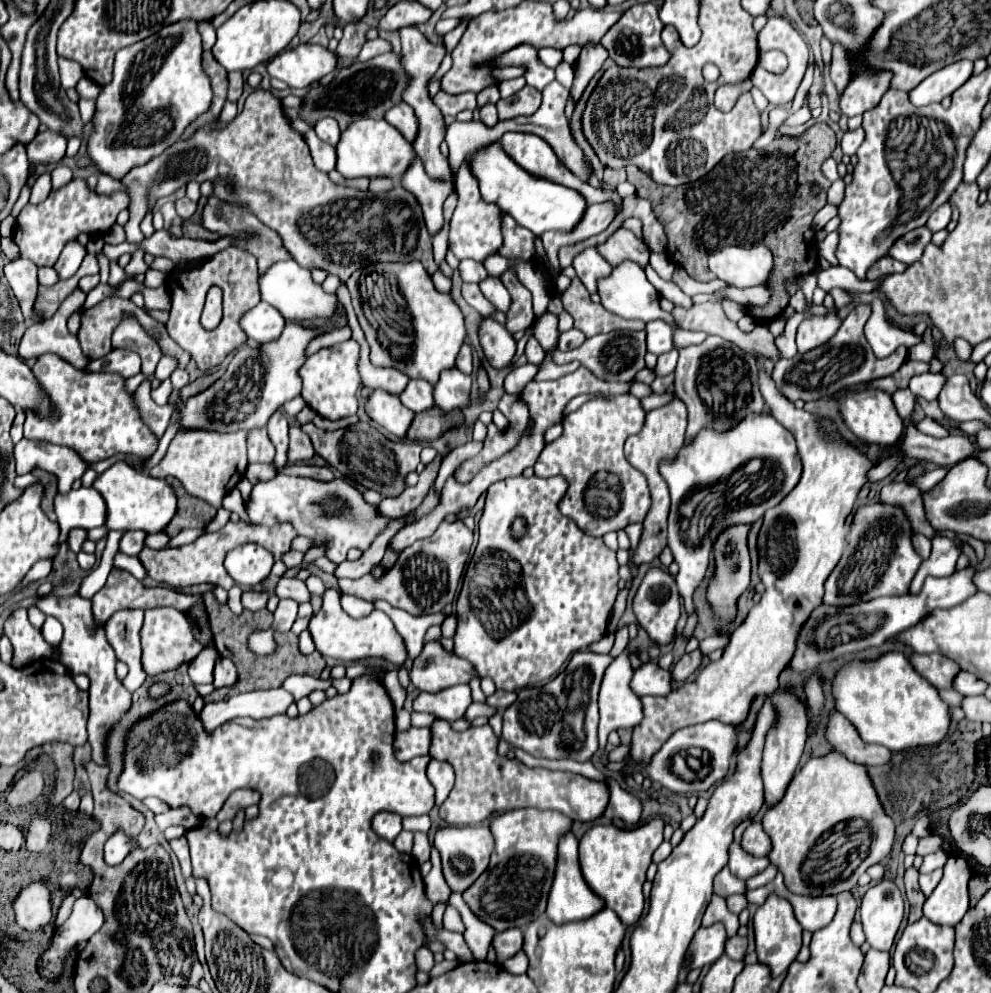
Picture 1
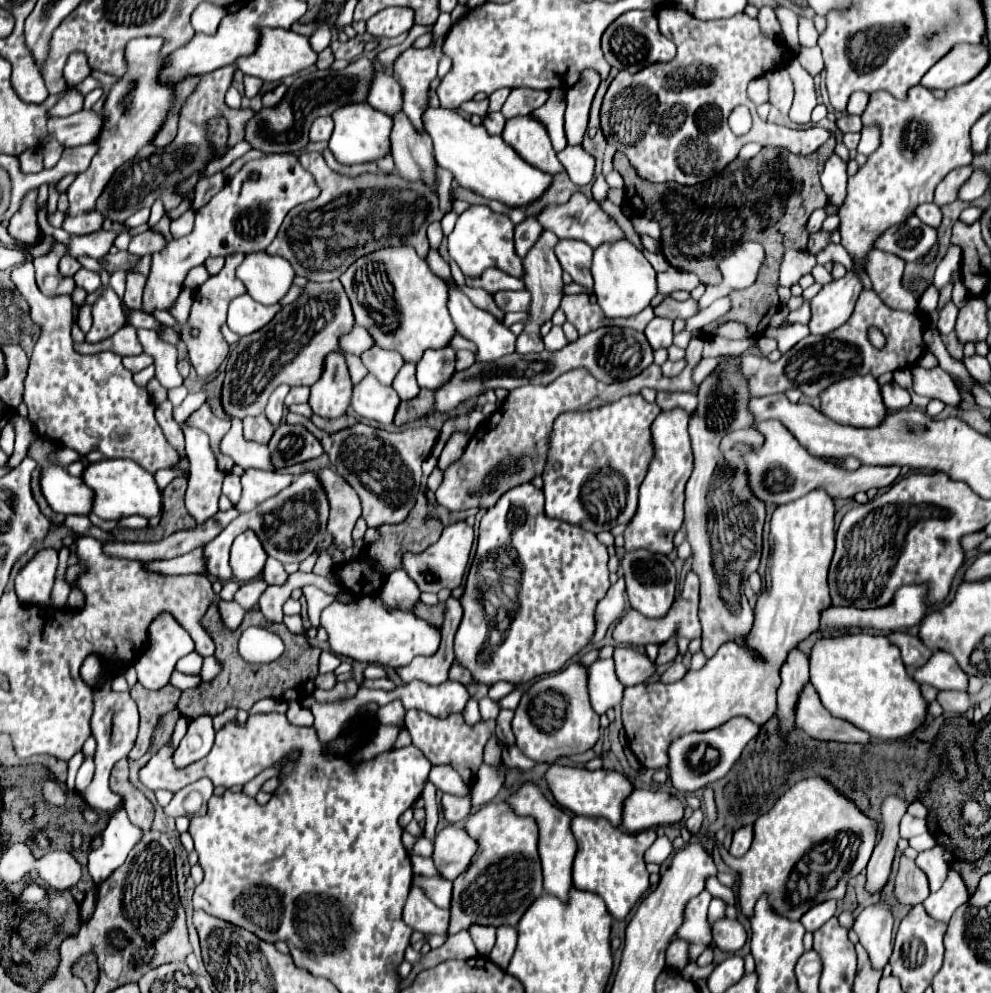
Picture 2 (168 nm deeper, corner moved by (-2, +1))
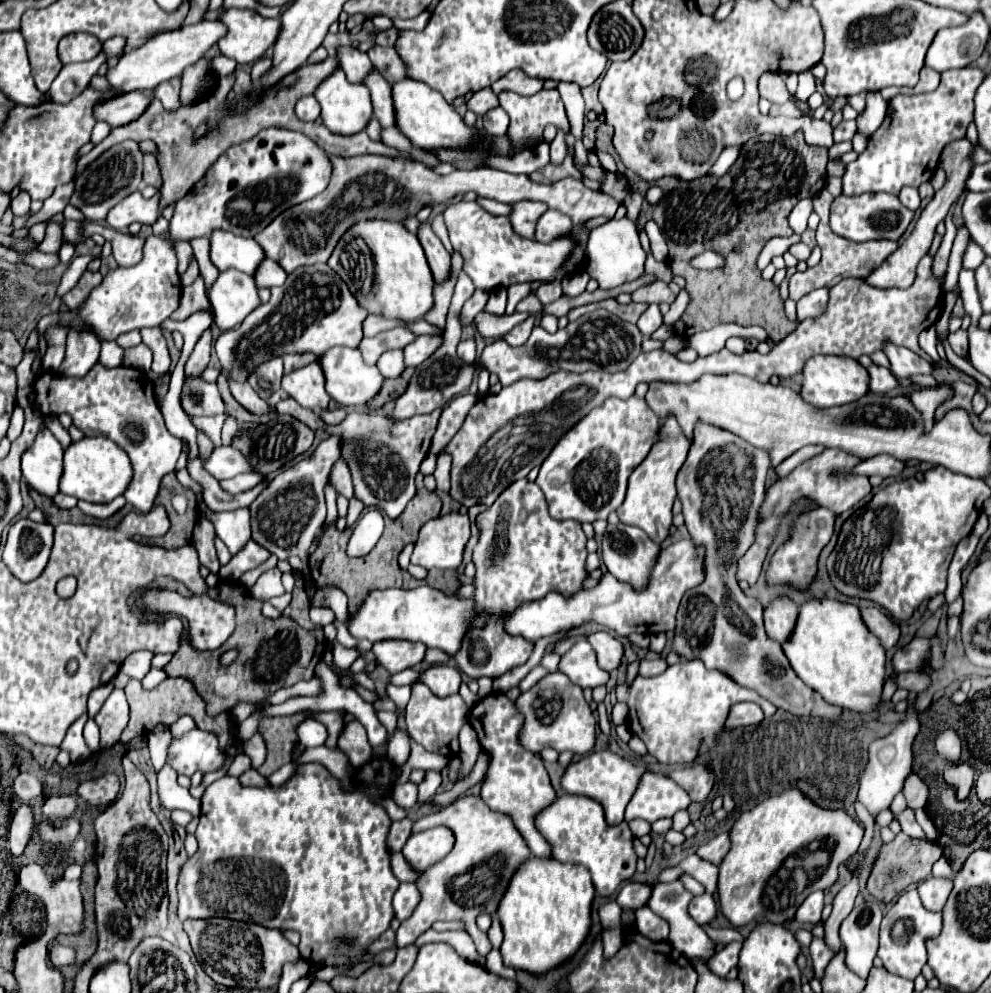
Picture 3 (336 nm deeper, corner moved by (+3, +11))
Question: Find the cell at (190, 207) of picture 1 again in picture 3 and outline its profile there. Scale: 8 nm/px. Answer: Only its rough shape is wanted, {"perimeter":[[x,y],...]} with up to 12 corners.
{"perimeter":[[146,154],[144,182],[156,190],[162,186],[162,174],[152,154]]}

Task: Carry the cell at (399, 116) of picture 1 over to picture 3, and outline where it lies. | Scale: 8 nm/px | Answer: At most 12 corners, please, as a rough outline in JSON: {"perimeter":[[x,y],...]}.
{"perimeter":[[338,48],[340,68],[350,82],[362,80],[374,68],[368,54]]}

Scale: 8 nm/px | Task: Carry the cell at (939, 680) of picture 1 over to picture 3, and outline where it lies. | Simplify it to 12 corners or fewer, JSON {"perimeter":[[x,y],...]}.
{"perimeter":[[862,608],[870,632],[886,650],[898,644],[900,626],[878,608]]}

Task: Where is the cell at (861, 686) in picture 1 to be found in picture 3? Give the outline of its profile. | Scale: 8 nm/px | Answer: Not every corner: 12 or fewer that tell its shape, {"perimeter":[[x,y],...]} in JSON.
{"perimeter":[[856,606],[800,608],[784,652],[828,704],[872,714],[886,650]]}

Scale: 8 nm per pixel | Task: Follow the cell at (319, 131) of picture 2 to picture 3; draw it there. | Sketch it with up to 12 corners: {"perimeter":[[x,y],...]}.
{"perimeter":[[306,96],[296,104],[296,116],[314,122],[320,116],[318,100]]}

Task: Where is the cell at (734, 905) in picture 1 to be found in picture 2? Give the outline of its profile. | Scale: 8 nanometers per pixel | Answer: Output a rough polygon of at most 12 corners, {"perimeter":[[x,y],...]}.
{"perimeter":[[713,898],[709,906],[709,922],[725,916],[725,902]]}

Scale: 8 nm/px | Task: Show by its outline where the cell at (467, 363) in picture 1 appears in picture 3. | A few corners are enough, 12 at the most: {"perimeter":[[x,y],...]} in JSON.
{"perimeter":[[462,340],[458,344],[458,356],[466,362],[476,358],[474,340]]}

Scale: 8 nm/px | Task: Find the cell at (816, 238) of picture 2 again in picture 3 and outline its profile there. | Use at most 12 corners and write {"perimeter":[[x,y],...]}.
{"perimeter":[[842,120],[834,128],[834,144],[852,140],[854,120]]}

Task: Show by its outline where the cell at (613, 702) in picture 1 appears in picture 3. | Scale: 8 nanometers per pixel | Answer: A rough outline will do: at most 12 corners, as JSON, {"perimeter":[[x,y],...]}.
{"perimeter":[[580,640],[558,670],[580,688],[606,686],[610,674]]}

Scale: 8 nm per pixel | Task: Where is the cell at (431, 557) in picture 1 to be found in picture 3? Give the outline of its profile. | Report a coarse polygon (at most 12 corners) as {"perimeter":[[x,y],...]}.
{"perimeter":[[466,514],[422,526],[410,560],[426,570],[456,570],[468,538]]}

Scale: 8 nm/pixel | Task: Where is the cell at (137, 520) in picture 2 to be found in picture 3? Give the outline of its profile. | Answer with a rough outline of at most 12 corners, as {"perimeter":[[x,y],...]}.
{"perimeter":[[96,362],[82,378],[34,380],[44,418],[66,412],[124,448],[124,498],[154,508],[182,442],[146,372]]}

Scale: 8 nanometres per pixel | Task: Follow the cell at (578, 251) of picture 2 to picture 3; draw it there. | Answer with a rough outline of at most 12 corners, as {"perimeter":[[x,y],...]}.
{"perimeter":[[548,210],[536,226],[538,242],[552,242],[574,230],[568,216]]}

